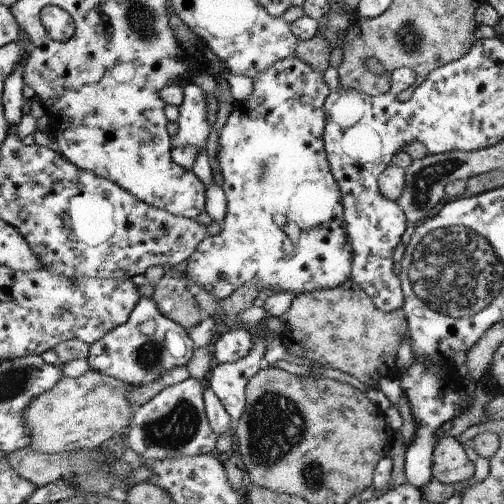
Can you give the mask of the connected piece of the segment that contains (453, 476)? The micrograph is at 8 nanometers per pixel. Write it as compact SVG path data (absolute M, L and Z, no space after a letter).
M439 437L435 446L434 478L457 486L474 476L473 456L455 437Z

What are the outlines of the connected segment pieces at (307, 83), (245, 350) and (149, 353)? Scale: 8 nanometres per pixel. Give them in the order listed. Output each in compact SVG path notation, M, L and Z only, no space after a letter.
M297 56L294 58L284 58L272 66L268 66L264 72L260 72L252 80L252 94L248 99L237 102L232 108L222 130L218 135L217 161L223 176L223 191L226 197L226 212L222 223L222 232L219 235L210 236L196 248L190 259L182 266L182 271L186 280L191 285L195 285L195 290L199 288L210 289L218 282L233 284L235 287L249 285L258 290L267 290L268 293L289 292L294 296L300 296L315 290L324 290L339 287L350 281L351 264L354 262L352 256L352 245L348 242L347 221L343 212L343 193L338 181L334 178L330 170L327 154L325 153L322 134L326 124L324 101L329 97L332 90L328 88L325 74L320 74L312 70L304 60Z
M229 329L214 342L214 354L218 363L233 363L248 356L254 346L252 335L246 329Z
M153 296L141 297L130 318L89 345L86 362L90 370L122 379L133 387L154 382L162 372L184 368L192 358L194 342L186 329L160 312Z

